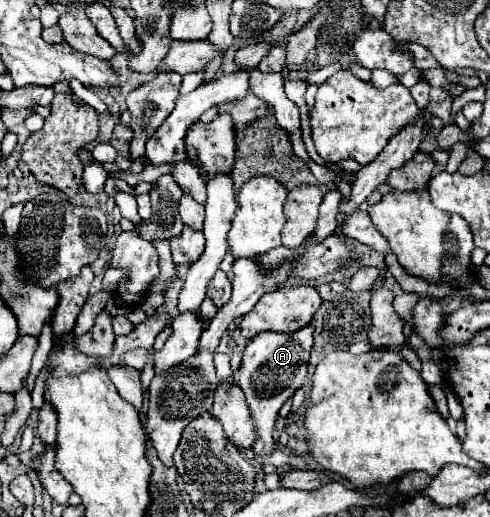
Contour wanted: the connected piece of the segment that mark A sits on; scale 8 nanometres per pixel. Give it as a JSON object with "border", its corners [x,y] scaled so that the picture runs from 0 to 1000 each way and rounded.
{"border":[[[629,629],[612,640],[600,640],[596,648],[555,648],[555,644],[522,648],[522,656],[510,656],[498,675],[486,745],[498,756],[514,814],[522,822],[522,853],[514,861],[522,876],[551,880],[559,868],[555,834],[559,834],[559,814],[567,807],[567,795],[584,779],[584,772],[592,772],[600,756],[616,749],[629,721],[637,640],[641,636]]]}

